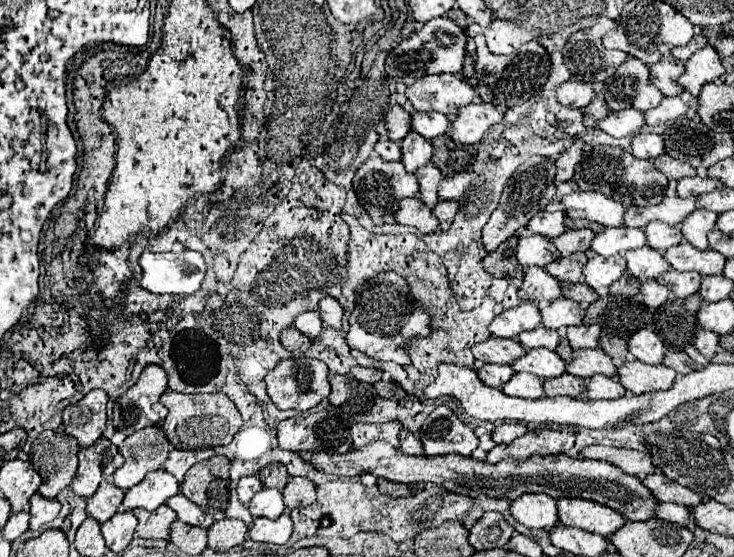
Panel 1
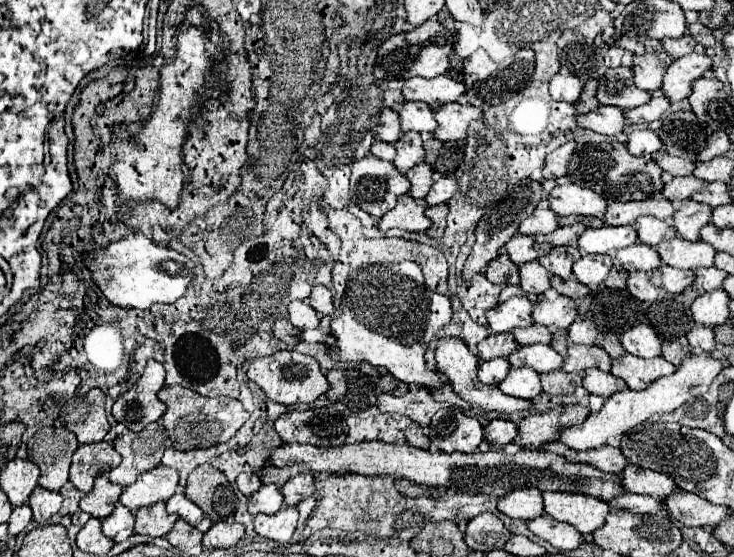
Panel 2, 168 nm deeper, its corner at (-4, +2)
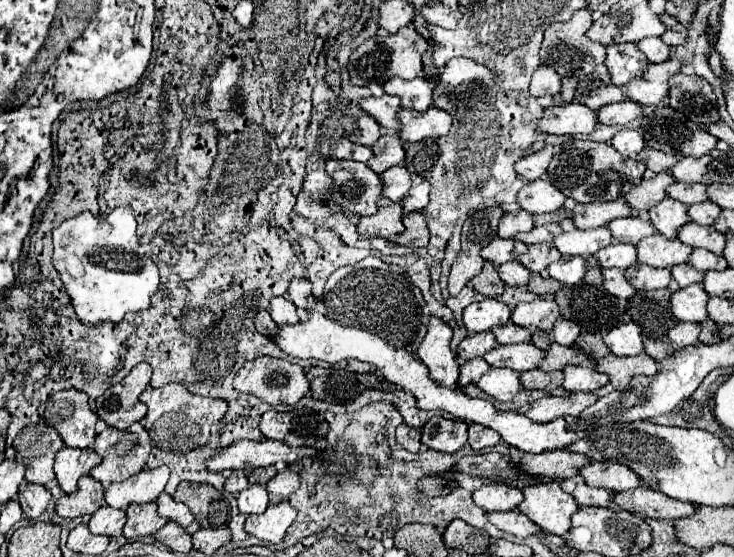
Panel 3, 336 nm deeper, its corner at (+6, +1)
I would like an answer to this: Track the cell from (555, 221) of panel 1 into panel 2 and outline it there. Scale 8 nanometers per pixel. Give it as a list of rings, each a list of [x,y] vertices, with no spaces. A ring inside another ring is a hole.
[[[536,209],[518,227],[522,235],[548,235],[554,229],[558,229],[558,215],[552,209]]]

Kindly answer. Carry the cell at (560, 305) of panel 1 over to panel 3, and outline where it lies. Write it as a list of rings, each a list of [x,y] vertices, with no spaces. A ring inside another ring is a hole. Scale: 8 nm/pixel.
[[[536,298],[532,302],[516,304],[512,308],[510,320],[522,328],[552,330],[554,322],[560,318],[560,308],[552,298]]]

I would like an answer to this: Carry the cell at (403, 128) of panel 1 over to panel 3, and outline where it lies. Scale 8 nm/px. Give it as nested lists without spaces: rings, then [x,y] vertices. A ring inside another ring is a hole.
[[[368,114],[360,116],[350,134],[350,142],[362,144],[362,146],[372,146],[378,138],[380,138],[380,124],[376,124],[376,120],[372,120],[372,116],[368,116]]]

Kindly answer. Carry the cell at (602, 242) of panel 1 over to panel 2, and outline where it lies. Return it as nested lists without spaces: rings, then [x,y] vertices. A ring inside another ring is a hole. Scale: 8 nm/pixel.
[[[600,227],[600,229],[586,229],[578,245],[586,253],[610,253],[622,247],[630,247],[638,241],[638,233],[634,227]]]

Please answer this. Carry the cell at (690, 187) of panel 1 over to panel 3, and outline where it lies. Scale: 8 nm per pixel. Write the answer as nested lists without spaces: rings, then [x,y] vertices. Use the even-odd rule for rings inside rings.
[[[666,172],[656,174],[654,178],[646,180],[642,178],[640,184],[636,184],[634,190],[630,190],[624,200],[628,202],[628,206],[632,206],[636,212],[640,210],[650,210],[654,204],[658,204],[662,198],[666,198],[666,186],[670,186],[674,182],[674,178]]]

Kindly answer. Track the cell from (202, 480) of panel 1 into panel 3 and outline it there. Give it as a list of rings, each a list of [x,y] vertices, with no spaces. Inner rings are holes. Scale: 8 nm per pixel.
[[[182,482],[174,494],[176,502],[186,504],[202,528],[210,528],[210,512],[216,504],[224,502],[222,494],[210,484]]]

